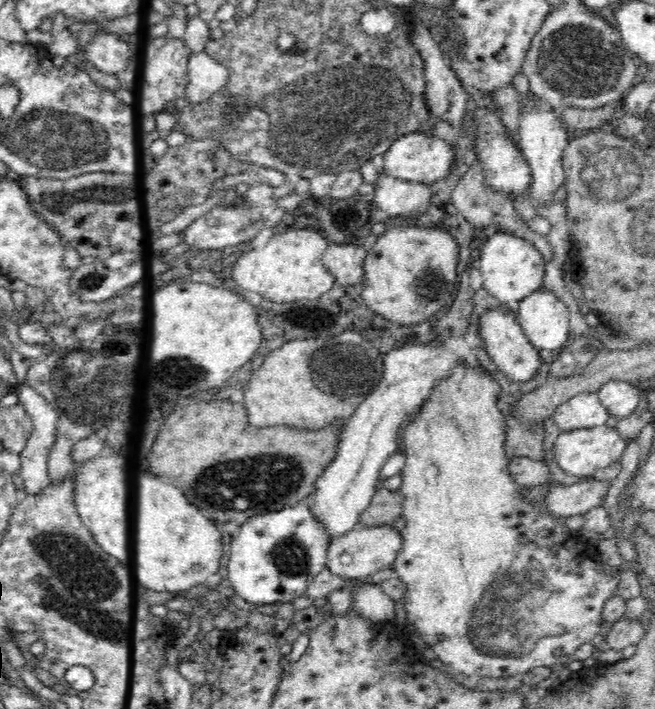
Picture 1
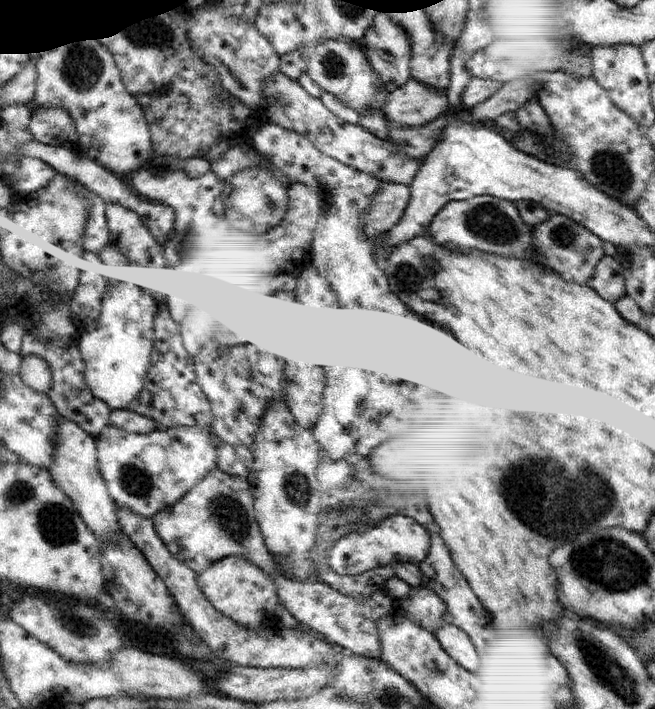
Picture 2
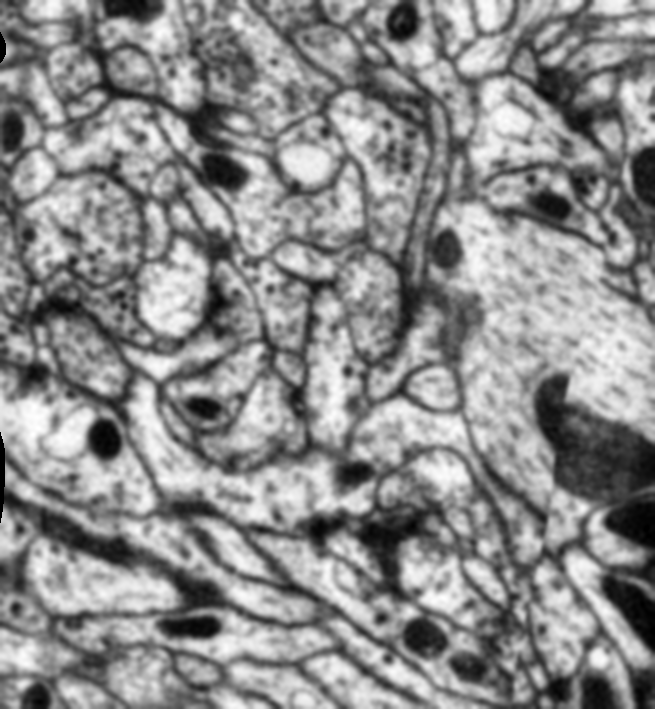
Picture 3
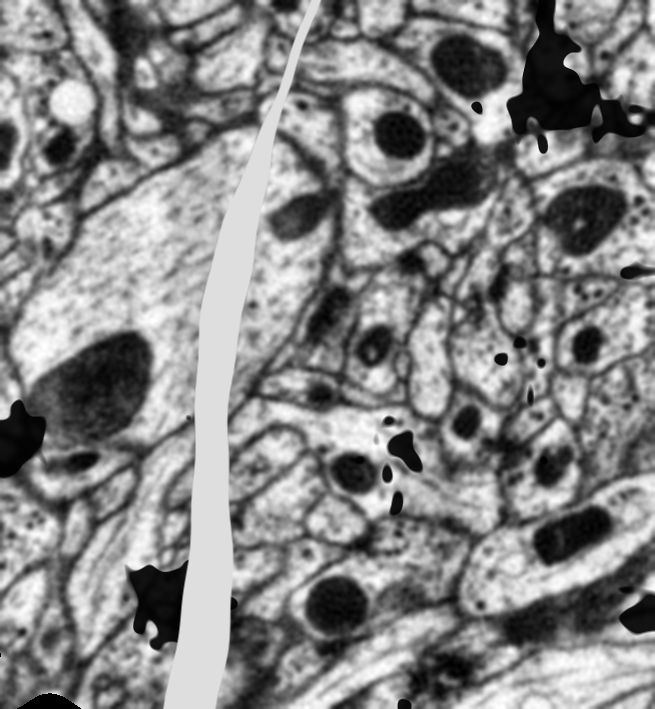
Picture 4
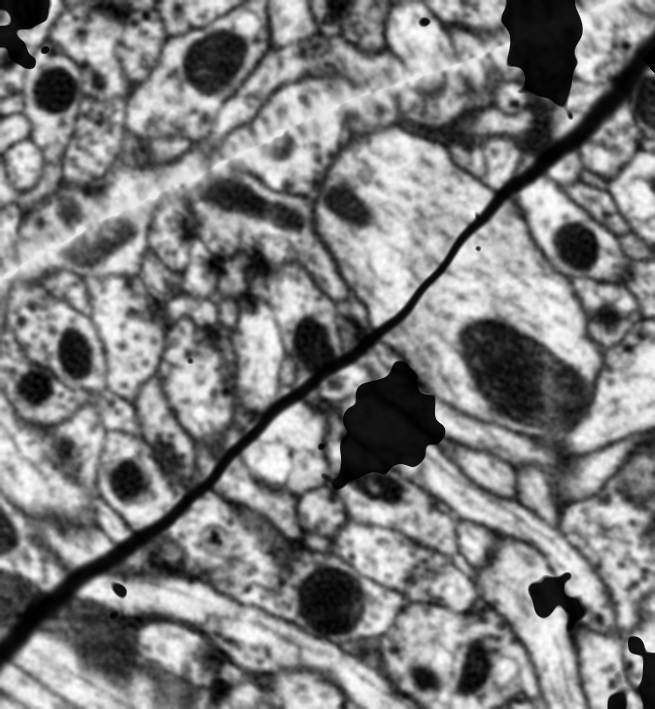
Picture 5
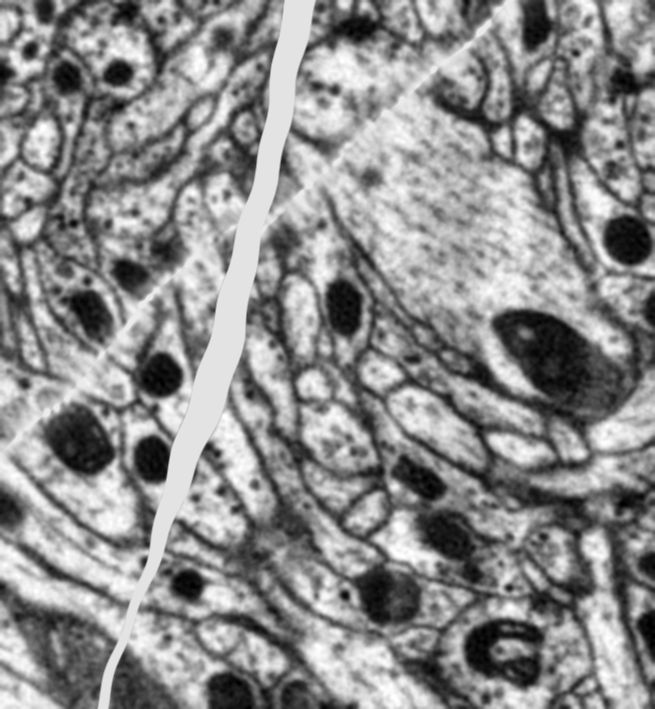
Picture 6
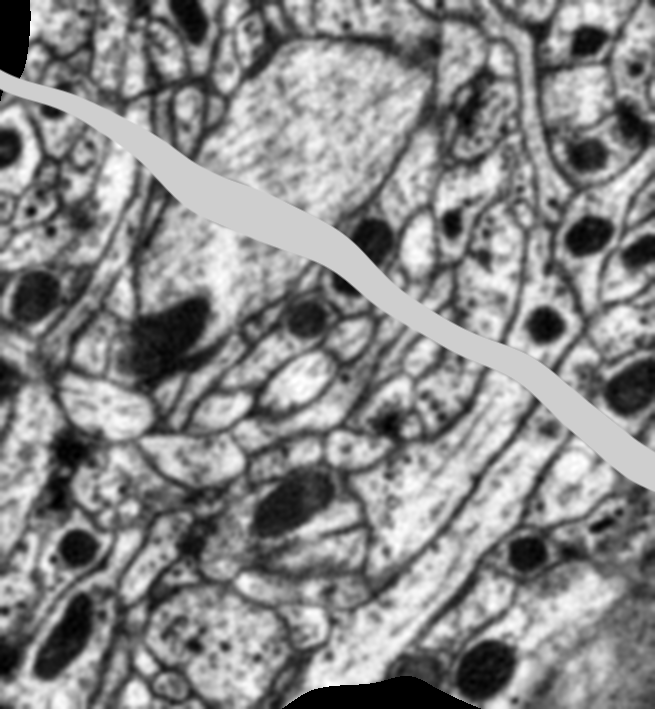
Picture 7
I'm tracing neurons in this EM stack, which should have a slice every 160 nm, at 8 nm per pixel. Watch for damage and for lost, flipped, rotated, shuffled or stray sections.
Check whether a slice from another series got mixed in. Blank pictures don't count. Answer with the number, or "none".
1

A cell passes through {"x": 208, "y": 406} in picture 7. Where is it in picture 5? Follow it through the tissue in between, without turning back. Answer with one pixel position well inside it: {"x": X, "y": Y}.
{"x": 495, "y": 477}

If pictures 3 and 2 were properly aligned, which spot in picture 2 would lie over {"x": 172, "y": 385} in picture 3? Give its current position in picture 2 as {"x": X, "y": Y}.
{"x": 124, "y": 465}

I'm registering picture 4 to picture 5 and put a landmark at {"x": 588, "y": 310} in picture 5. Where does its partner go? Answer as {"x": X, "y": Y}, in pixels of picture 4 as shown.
{"x": 33, "y": 314}

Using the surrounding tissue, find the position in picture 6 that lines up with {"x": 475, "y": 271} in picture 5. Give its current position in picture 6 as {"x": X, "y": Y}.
{"x": 517, "y": 264}

